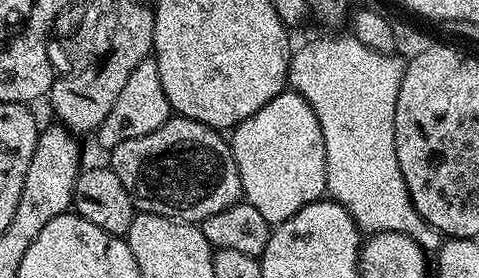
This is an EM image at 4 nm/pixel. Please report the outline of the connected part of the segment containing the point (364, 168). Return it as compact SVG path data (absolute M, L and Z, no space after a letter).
M347 34L347 36L327 36L324 40L315 40L312 44L305 45L300 52L298 49L292 55L289 84L294 91L305 98L305 102L309 102L309 106L317 114L317 122L321 126L321 134L325 138L325 166L327 167L326 195L338 202L338 204L342 204L345 211L355 219L356 226L364 233L396 232L397 234L405 234L409 238L413 238L413 242L417 242L424 250L438 250L445 243L444 237L436 228L429 226L429 222L425 222L425 218L421 218L421 214L417 214L417 210L409 198L409 190L405 186L405 178L401 174L401 166L397 162L397 150L395 149L395 111L397 110L397 94L401 90L401 78L403 77L405 67L404 61L402 59L399 61L397 57L398 55L378 52L369 46L365 46L354 34Z

